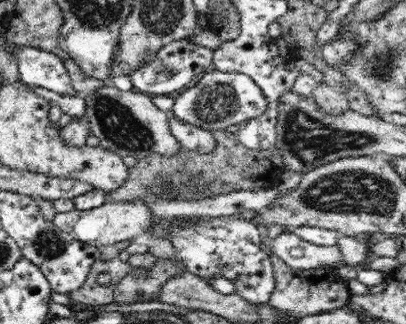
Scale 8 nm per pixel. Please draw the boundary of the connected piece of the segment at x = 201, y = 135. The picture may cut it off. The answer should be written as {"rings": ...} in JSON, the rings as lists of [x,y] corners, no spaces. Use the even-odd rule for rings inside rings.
{"rings":[[[169,115],[168,124],[172,136],[176,138],[185,150],[195,150],[206,154],[212,152],[217,145],[212,131],[175,120],[171,115]]]}

